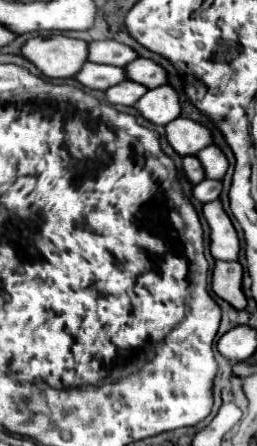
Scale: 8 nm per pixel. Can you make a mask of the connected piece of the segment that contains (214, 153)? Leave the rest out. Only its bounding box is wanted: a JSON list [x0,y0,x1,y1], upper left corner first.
[195,144,227,180]

